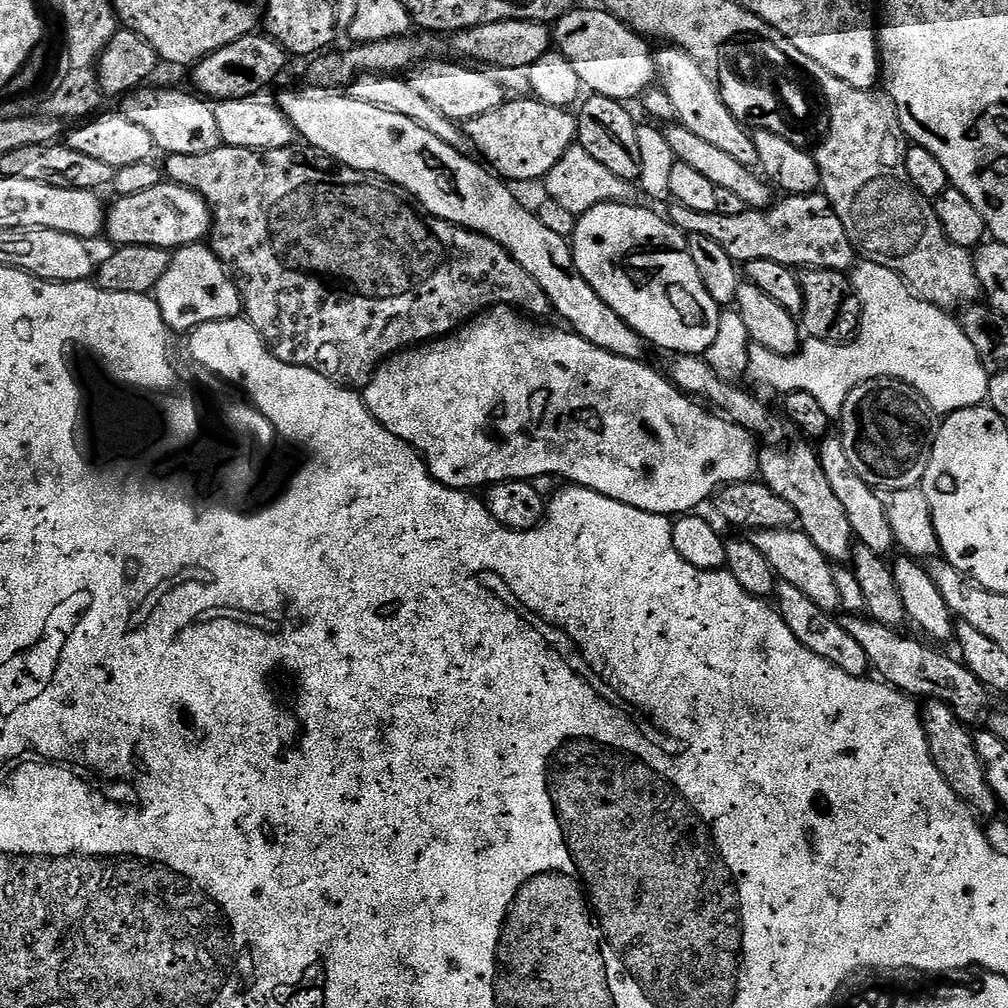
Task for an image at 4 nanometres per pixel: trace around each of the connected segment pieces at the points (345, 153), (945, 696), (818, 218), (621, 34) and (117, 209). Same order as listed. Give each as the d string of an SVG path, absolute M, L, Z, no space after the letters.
M313 89L284 92L278 97L280 109L290 118L297 137L305 140L303 143L309 149L332 156L359 172L371 172L373 176L382 176L397 184L429 217L469 228L498 242L498 246L505 248L510 258L542 286L552 304L552 312L560 315L577 336L615 356L631 360L643 357L644 337L614 314L614 310L598 298L590 282L582 278L572 257L571 243L540 222L537 213L528 209L508 189L511 187L479 159L454 150L454 146L446 146L442 138L434 138L430 130L422 130L418 122L410 122L410 118L402 118L402 114L390 114L390 110L370 106L370 102L358 102L351 94L339 96L336 90Z
M844 614L839 617L839 621L846 634L850 634L850 638L855 638L858 646L866 650L866 658L875 675L888 683L891 688L896 688L909 698L921 696L921 701L924 702L930 700L946 702L946 706L950 706L950 710L958 714L961 722L969 726L975 726L980 719L980 723L985 719L989 711L990 693L955 655L952 657L944 652L935 652L932 649L935 647L931 643L923 639L911 640L910 637L903 636L905 634L903 631L882 626L864 614Z
M788 196L779 204L780 201L763 210L727 216L721 212L698 214L698 210L690 210L690 206L673 203L670 219L672 225L685 234L706 234L706 238L714 238L740 266L766 258L770 262L782 262L782 266L793 270L825 268L847 273L857 263L858 253L850 242L850 234L846 234L846 226L842 226L842 218L838 218L827 196Z
M576 6L556 21L555 47L568 59L570 66L574 66L581 85L589 93L621 102L643 97L658 76L658 60L648 49L649 41L607 10L597 8Z
M162 182L151 190L142 194L130 194L113 199L113 204L106 212L106 236L113 240L113 245L123 246L133 244L134 246L158 246L175 250L184 248L187 244L199 244L212 231L212 212L208 204L194 190L183 188L181 184Z

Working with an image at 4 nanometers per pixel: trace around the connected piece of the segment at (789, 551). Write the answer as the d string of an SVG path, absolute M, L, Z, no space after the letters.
M783 528L782 530L755 530L750 538L758 550L762 550L766 562L776 571L777 577L785 584L798 586L814 606L818 606L824 612L835 613L840 608L838 598L838 585L834 583L834 564L810 542L805 532Z

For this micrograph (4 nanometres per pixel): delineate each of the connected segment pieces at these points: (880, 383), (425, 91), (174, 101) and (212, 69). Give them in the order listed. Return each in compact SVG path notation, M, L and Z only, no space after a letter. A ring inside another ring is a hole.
M867 380L865 384L850 390L838 424L838 435L846 446L846 458L850 458L854 470L858 470L858 474L862 474L872 488L900 492L903 488L915 488L923 481L930 466L930 454L938 427L938 414L930 402L926 402L923 392L914 390L902 380Z
M425 59L415 65L410 72L410 81L414 90L418 90L418 94L427 98L441 114L446 114L446 118L463 122L470 118L478 118L478 114L490 114L490 110L498 110L498 106L504 104L506 93L503 86L491 76L491 71L481 70L476 66L465 66L463 63L451 64L448 60L432 59Z
M145 86L129 92L119 101L119 111L130 122L143 126L150 134L153 145L164 154L207 154L221 145L218 121L214 119L214 107L207 99L191 91L179 92L176 88L152 88Z
M253 34L238 38L230 42L230 46L222 46L222 50L214 50L214 54L197 60L191 69L192 80L196 83L195 91L212 102L260 96L263 88L270 87L283 74L288 63L290 57L278 41L267 34Z

